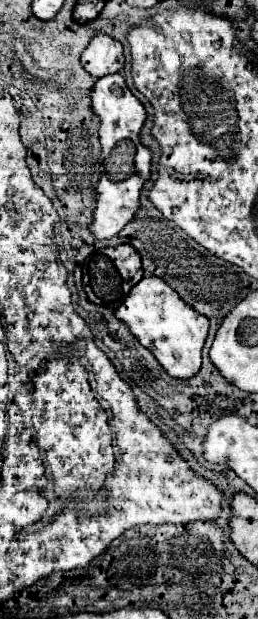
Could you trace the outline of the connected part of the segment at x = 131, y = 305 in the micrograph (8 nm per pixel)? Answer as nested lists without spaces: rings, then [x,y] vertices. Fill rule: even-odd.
[[[144,276],[116,310],[116,316],[128,324],[130,332],[156,356],[172,378],[188,380],[198,374],[202,366],[200,352],[208,336],[208,320],[194,312],[162,278]]]

